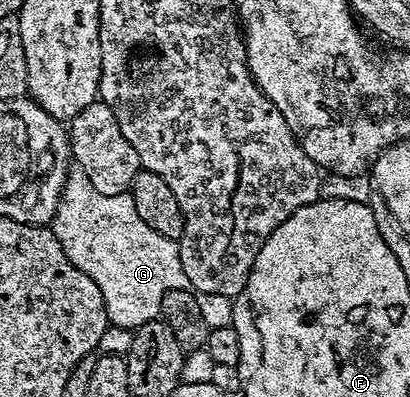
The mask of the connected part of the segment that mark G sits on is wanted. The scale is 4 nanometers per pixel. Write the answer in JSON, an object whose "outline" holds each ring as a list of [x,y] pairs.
{"outline":[[[79,170],[69,171],[64,193],[58,202],[58,210],[54,214],[50,227],[70,263],[78,266],[82,274],[88,274],[94,280],[94,286],[102,290],[108,323],[113,329],[135,330],[138,326],[157,319],[160,316],[162,298],[167,292],[190,288],[186,270],[182,270],[179,243],[158,234],[158,230],[150,230],[150,226],[142,222],[131,194],[116,197],[98,194]]]}

